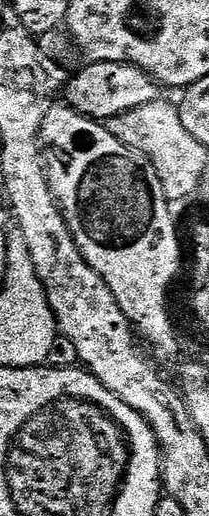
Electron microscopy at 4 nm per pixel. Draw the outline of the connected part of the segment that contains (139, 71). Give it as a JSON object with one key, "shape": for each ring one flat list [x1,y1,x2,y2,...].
{"shape":[[95,61,72,78,66,87,65,102,79,113,93,117,95,120,109,121,136,107,146,106,161,98,162,87,142,68,122,61]]}

